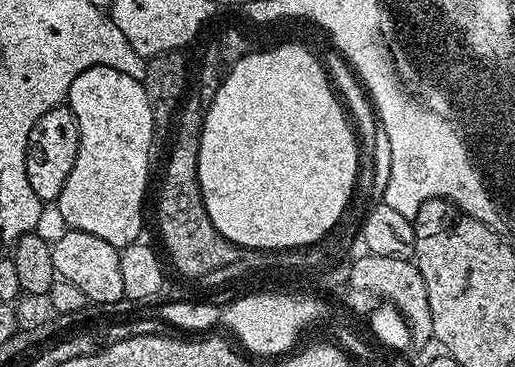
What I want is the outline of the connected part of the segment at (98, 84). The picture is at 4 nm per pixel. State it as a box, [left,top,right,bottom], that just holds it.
[58,64,152,249]

